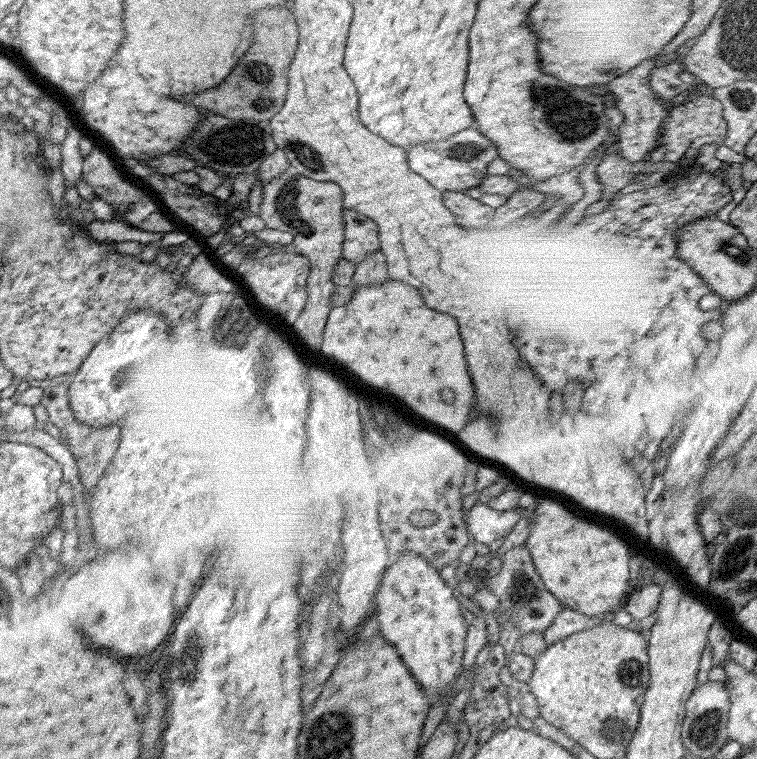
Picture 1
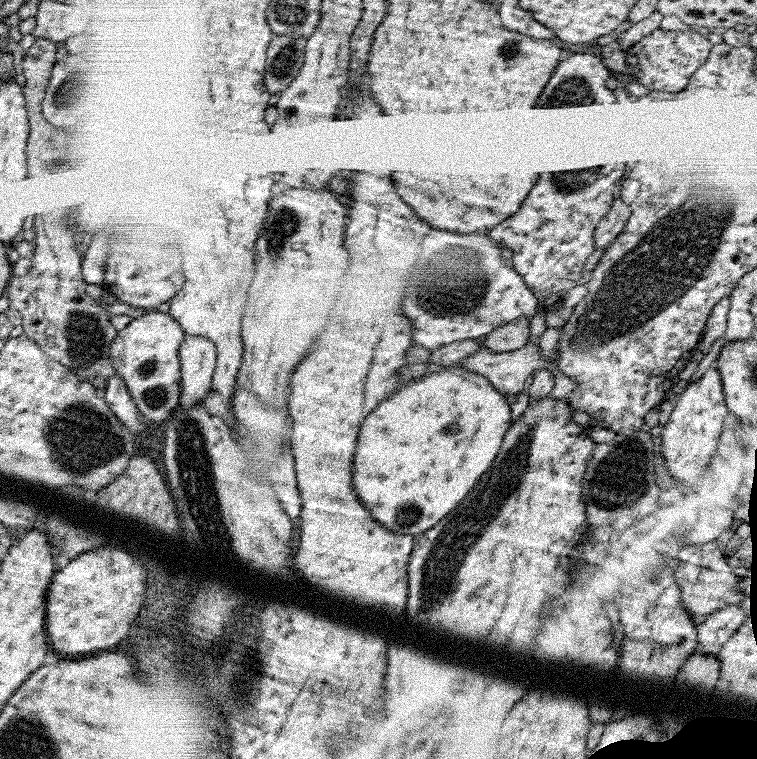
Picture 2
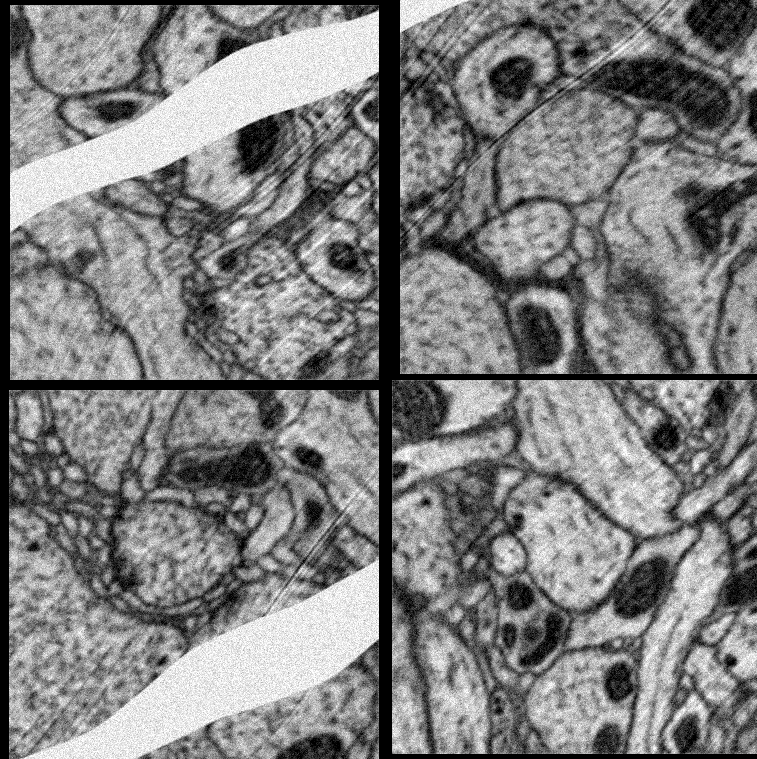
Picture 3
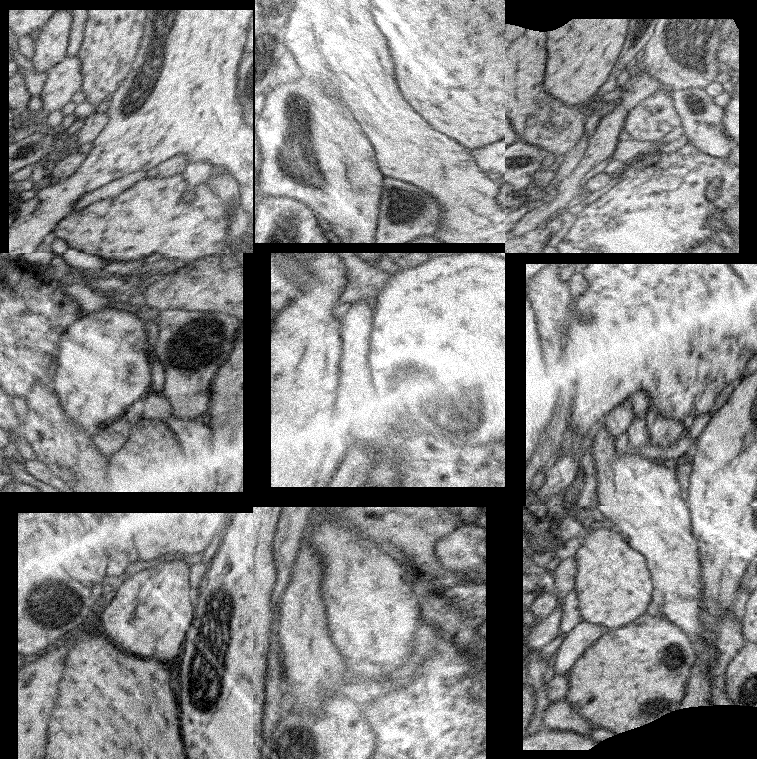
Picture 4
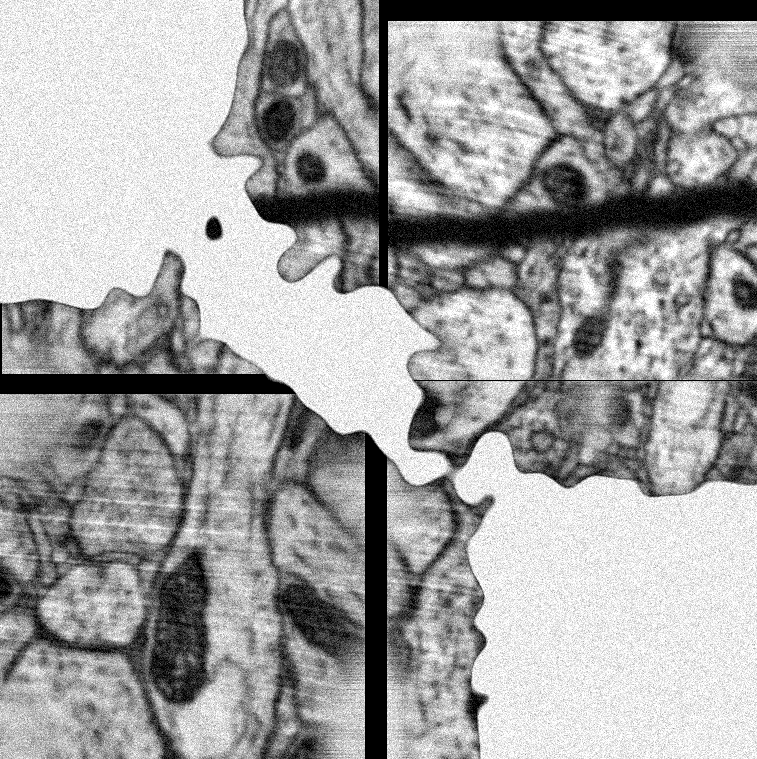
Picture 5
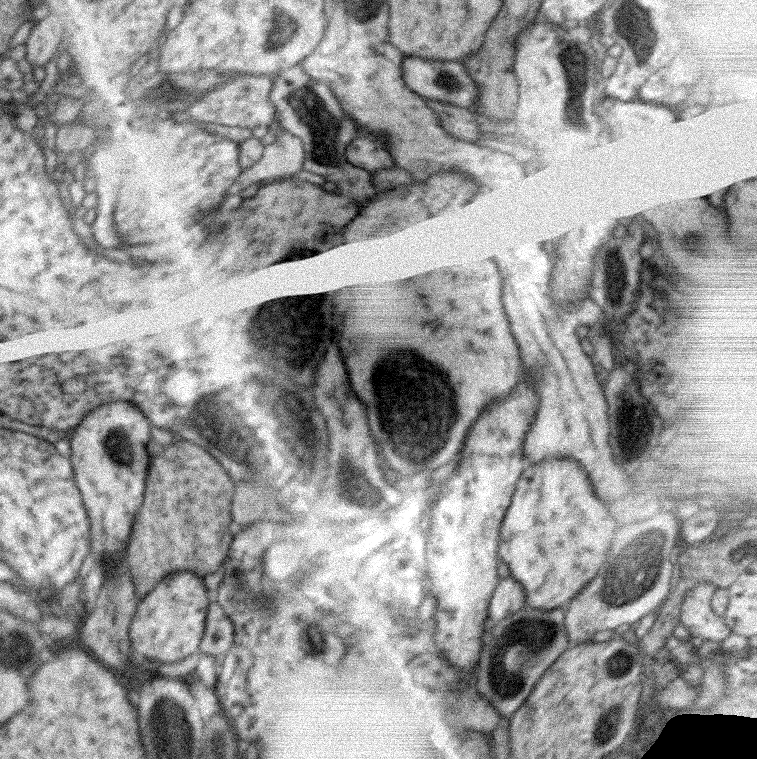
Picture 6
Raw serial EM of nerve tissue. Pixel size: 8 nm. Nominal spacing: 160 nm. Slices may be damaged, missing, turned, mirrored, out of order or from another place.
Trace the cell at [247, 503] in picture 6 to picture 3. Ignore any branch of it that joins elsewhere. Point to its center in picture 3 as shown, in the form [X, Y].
[656, 126]

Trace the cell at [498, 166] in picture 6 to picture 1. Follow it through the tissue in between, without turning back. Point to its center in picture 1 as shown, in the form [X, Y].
[563, 481]

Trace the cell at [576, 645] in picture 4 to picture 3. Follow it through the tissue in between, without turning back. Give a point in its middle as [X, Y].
[629, 609]

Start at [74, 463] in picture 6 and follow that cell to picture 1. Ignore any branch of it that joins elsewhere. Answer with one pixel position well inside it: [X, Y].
[131, 357]

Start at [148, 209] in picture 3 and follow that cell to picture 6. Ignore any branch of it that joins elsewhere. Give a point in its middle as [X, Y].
[459, 122]

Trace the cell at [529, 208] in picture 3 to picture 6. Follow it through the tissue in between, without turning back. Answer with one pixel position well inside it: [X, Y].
[173, 621]

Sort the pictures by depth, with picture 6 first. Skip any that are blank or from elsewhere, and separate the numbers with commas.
6, 3, 1, 4, 5, 2

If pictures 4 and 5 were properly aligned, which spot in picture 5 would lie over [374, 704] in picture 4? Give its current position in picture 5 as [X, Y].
[423, 692]

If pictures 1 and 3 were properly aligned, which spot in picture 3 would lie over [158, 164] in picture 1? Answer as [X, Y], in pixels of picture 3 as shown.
[187, 497]

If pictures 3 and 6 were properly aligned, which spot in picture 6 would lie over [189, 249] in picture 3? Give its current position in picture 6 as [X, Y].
[568, 238]

